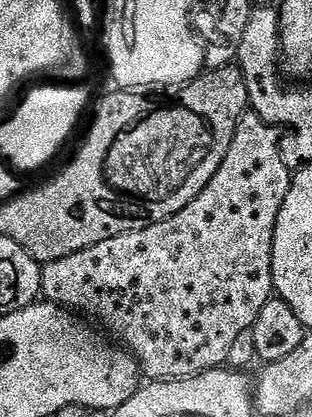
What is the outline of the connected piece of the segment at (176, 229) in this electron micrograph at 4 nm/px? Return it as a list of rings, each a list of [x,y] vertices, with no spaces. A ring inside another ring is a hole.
[[[246,112],[240,117],[234,140],[230,140],[226,160],[222,160],[210,184],[206,184],[182,212],[158,224],[150,224],[150,228],[126,232],[126,236],[114,236],[114,240],[102,240],[102,244],[82,248],[82,252],[74,252],[74,256],[43,263],[41,295],[77,315],[97,318],[106,329],[113,330],[128,353],[139,362],[143,377],[153,378],[153,383],[189,378],[223,367],[234,340],[252,329],[258,312],[274,297],[274,228],[278,224],[278,212],[282,212],[282,204],[286,204],[292,175],[286,160],[282,160],[277,131],[256,114]]]

